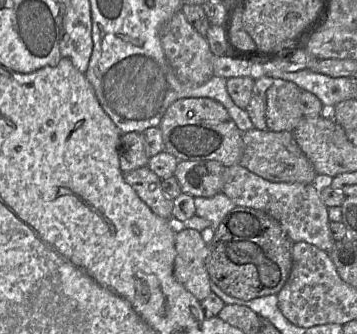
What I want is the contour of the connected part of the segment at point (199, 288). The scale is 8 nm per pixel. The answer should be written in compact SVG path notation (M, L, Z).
M176 228L176 279L200 302L211 293L211 279L206 268L208 245L200 232L191 228Z

